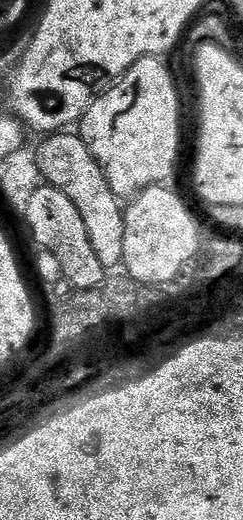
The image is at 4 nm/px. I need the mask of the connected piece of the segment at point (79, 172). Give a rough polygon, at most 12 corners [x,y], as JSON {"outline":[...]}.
{"outline":[[49,133],[39,173],[83,216],[95,257],[124,264],[125,207],[80,134]]}

